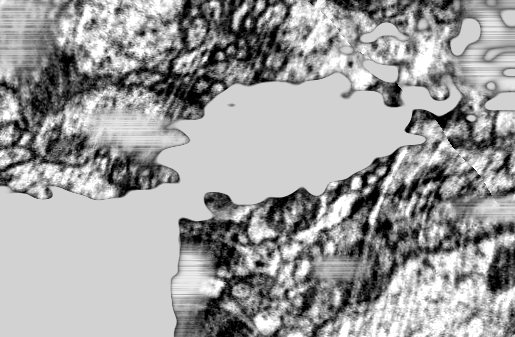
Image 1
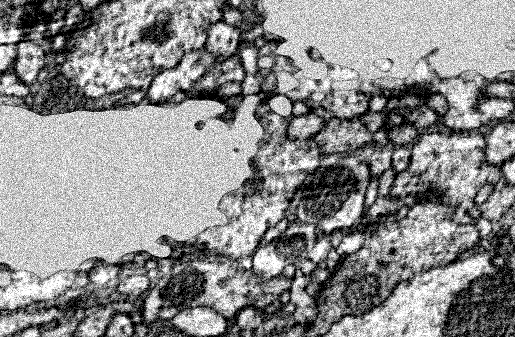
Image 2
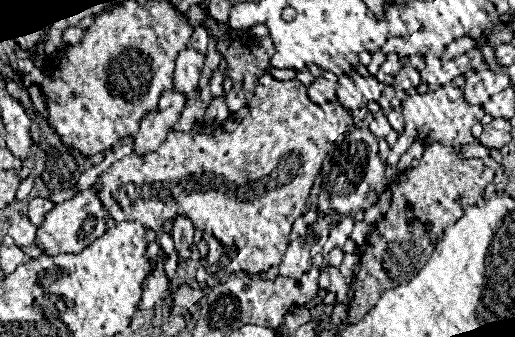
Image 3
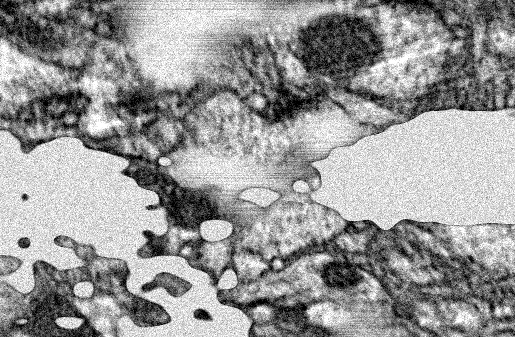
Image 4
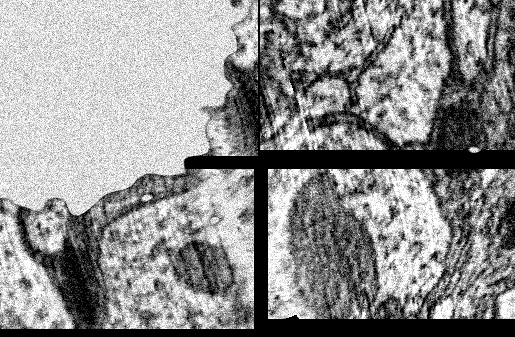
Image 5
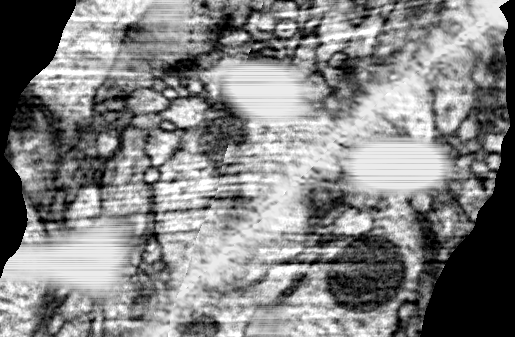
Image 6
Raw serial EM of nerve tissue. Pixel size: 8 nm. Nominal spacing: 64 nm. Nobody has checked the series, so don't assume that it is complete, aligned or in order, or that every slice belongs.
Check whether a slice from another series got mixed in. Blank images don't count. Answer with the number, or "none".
5

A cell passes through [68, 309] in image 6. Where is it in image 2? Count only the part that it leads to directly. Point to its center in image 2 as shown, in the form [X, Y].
[121, 327]

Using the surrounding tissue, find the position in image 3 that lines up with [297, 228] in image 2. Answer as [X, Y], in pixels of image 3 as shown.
[314, 217]

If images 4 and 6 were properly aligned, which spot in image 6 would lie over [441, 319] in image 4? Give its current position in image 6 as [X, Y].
[74, 313]

